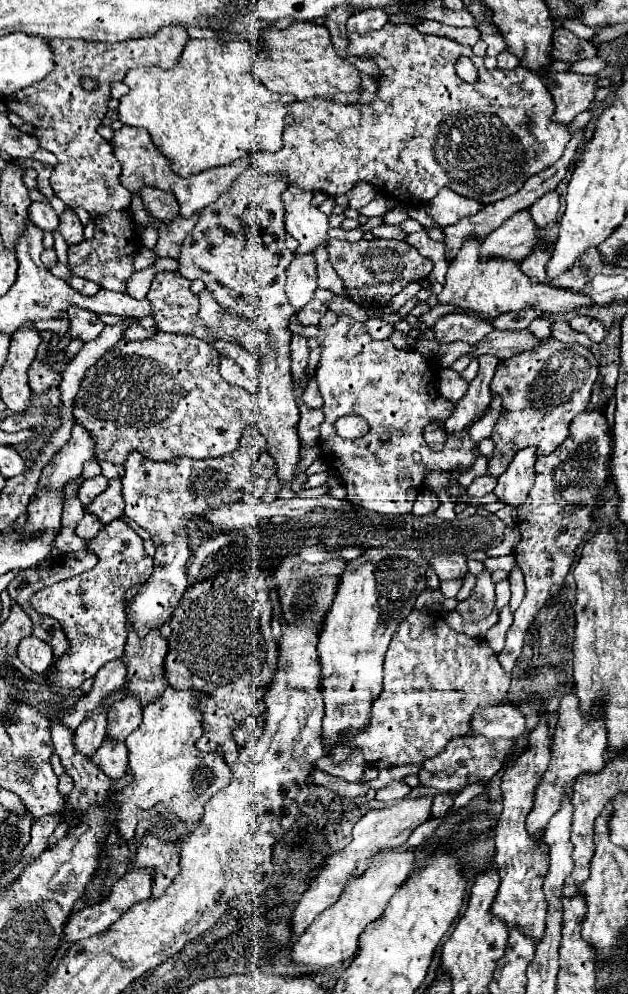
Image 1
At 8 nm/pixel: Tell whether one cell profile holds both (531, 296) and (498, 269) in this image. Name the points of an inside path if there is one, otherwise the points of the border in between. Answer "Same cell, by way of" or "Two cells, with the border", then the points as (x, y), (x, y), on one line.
Same cell, by way of (517, 276)

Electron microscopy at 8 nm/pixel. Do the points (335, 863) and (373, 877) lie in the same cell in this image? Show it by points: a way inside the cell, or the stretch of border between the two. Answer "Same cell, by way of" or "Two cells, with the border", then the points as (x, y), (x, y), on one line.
Two cells, with the border (333, 905), (340, 899), (340, 894), (345, 890), (347, 883), (351, 882), (352, 878), (364, 873), (369, 859), (374, 854), (382, 850), (390, 850)

